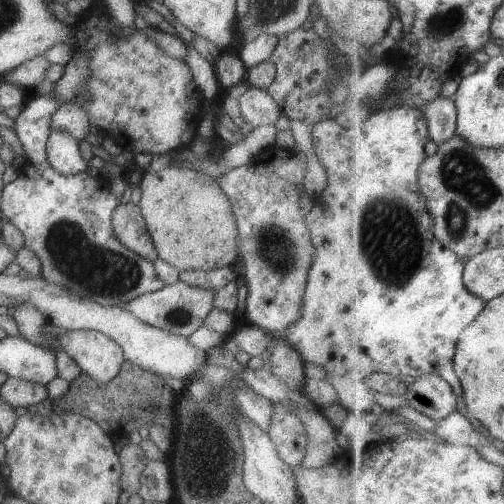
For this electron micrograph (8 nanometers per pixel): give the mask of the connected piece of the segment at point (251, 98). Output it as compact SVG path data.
M248 87L239 98L239 111L244 121L251 127L274 124L279 118L278 107L266 90Z

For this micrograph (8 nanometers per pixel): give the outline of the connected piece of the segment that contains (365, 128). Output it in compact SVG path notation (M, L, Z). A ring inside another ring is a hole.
M408 105L380 110L361 125L341 126L332 119L325 118L310 126L313 153L319 165L325 170L326 186L321 196L314 200L315 205L312 210L304 216L309 230L310 242L313 246L314 258L307 274L306 288L301 298L299 319L287 326L282 336L300 355L303 364L310 362L321 366L326 373L354 379L365 379L365 376L374 372L387 373L395 377L412 376L414 379L427 376L427 374L436 374L439 378L450 382L458 396L461 396L463 386L461 386L461 380L459 380L459 376L455 372L455 364L453 364L457 340L459 340L462 330L465 330L483 312L487 302L467 290L463 280L466 260L437 240L431 228L417 228L425 214L415 214L415 212L428 210L428 201L420 195L418 179L423 160L428 156L426 147L430 139L430 128L421 110Z

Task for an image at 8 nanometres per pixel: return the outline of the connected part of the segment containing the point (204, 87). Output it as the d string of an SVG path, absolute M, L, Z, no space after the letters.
M190 43L186 44L186 56L183 60L191 72L194 84L207 102L215 101L220 85L216 80L213 66L201 58Z

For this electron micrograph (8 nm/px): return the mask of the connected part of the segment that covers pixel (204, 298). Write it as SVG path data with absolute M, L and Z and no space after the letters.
M178 280L160 290L144 293L121 308L145 325L163 330L172 336L187 338L202 326L203 318L212 310L213 296L214 292L211 290L188 286Z

